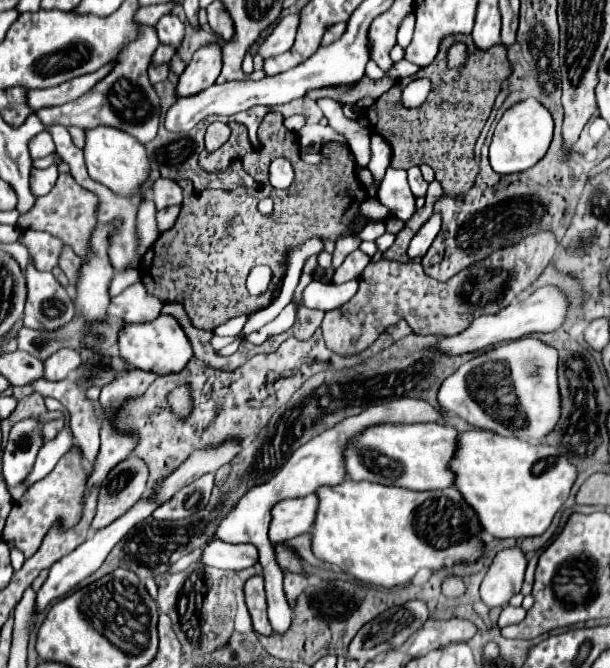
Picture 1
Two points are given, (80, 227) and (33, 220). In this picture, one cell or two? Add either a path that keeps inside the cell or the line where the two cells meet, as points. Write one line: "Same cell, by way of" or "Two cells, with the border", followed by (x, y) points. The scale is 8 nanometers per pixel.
Same cell, by way of (71, 223)

